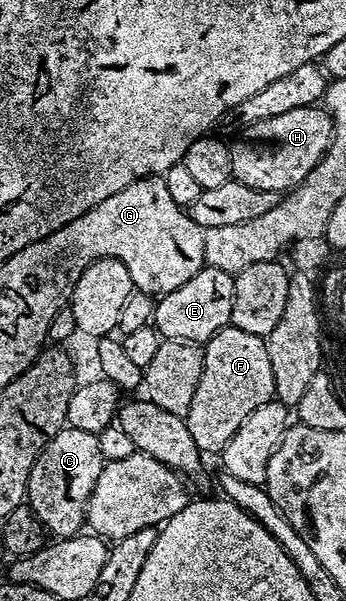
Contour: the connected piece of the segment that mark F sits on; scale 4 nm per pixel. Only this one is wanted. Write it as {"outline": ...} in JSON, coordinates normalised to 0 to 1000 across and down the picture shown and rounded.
{"outline":[[[673,544],[639,547],[624,559],[590,574],[590,611],[578,624],[578,637],[566,644],[566,657],[555,657],[555,671],[543,677],[538,702],[543,719],[566,737],[566,745],[587,757],[639,755],[645,744],[682,724],[694,704],[740,684],[740,677],[772,674],[795,659],[792,632],[786,631],[786,604],[775,597],[769,567],[740,557],[717,557],[717,551],[694,551]]]}

